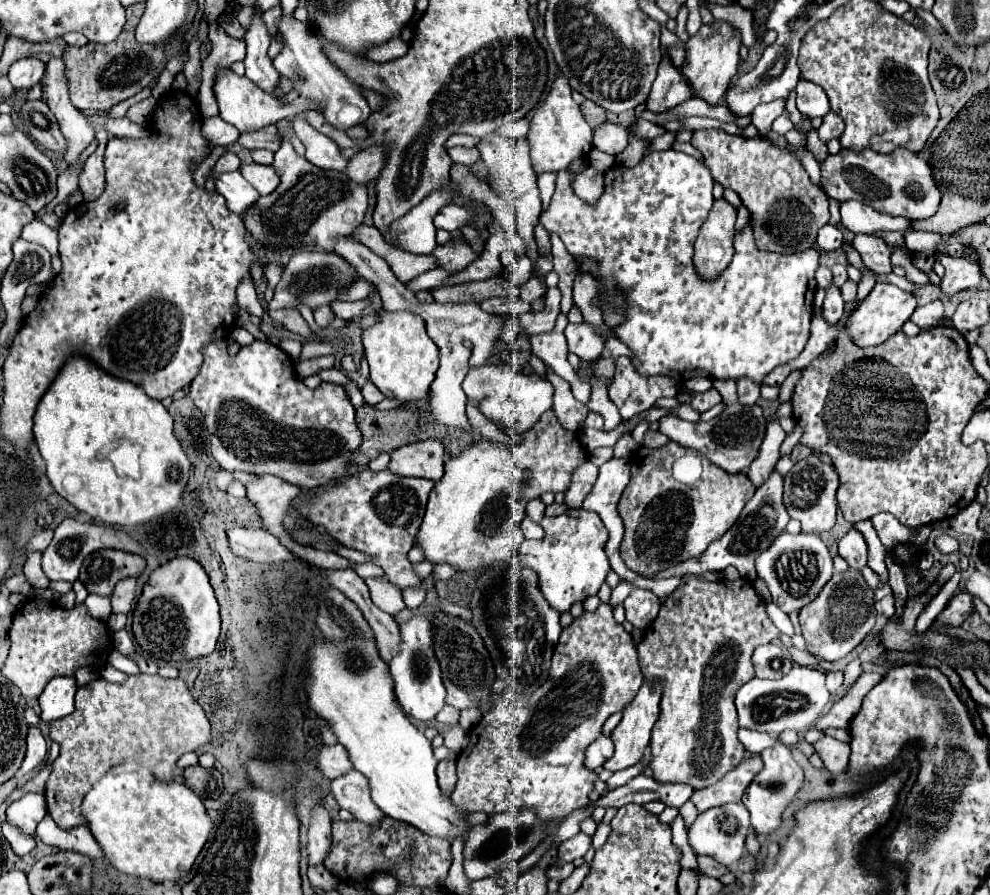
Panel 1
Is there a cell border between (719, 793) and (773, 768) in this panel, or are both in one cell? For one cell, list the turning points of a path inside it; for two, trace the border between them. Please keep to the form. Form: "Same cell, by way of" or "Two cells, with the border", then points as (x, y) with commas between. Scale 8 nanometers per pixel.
Two cells, with the border (741, 802), (746, 788), (752, 783), (754, 776), (762, 769), (763, 764), (759, 755)

